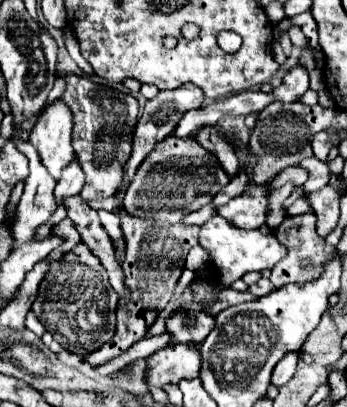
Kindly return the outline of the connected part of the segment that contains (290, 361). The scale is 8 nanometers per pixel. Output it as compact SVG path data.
M289 352L289 356L285 356L285 360L281 360L281 364L277 364L277 368L273 370L273 380L271 382L275 386L287 384L297 370L297 362L299 362L299 352Z

